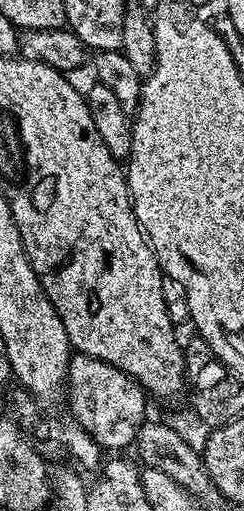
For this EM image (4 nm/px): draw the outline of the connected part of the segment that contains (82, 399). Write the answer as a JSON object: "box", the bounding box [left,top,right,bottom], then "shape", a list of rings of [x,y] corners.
{"box":[64,353,148,452],"shape":[[[75,353],[70,359],[70,372],[68,375],[68,385],[64,391],[65,397],[70,397],[70,414],[77,425],[86,429],[87,436],[94,441],[97,446],[102,447],[106,452],[122,452],[125,446],[135,445],[138,430],[142,423],[147,421],[146,401],[148,395],[142,389],[140,383],[135,378],[128,377],[120,368],[108,364],[99,358],[93,358],[87,354]]]}

